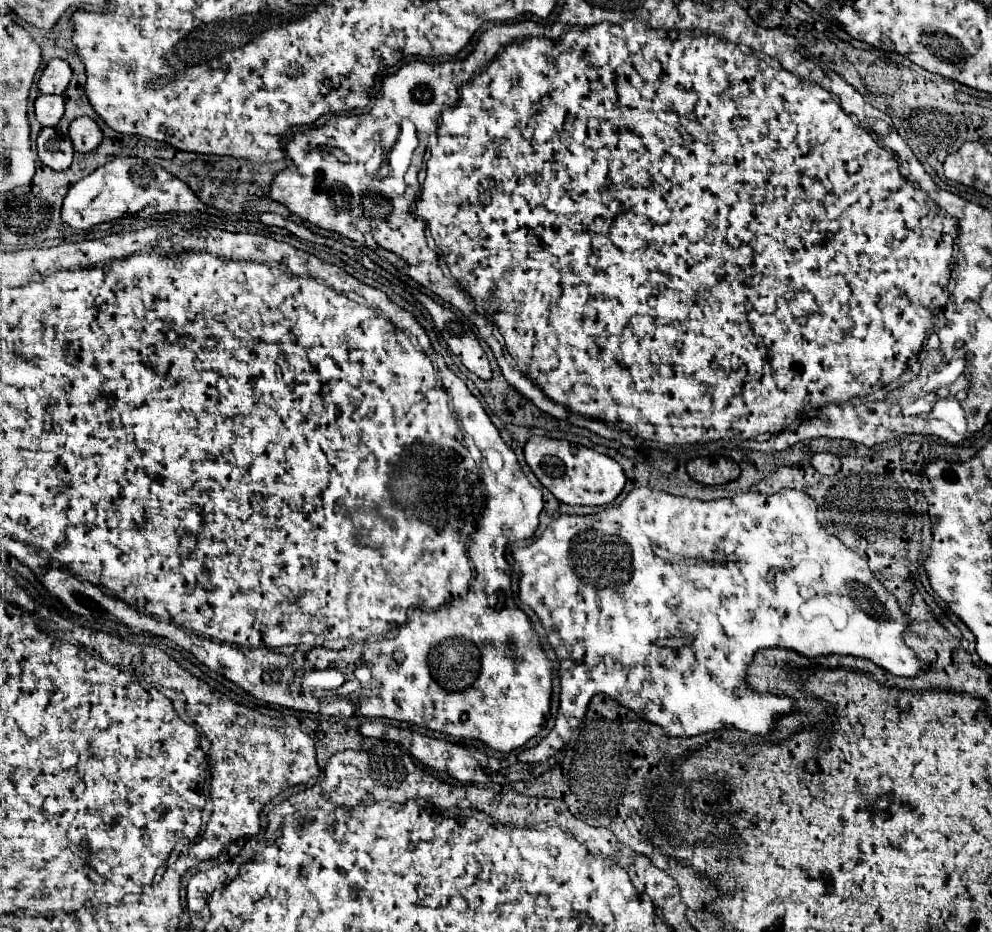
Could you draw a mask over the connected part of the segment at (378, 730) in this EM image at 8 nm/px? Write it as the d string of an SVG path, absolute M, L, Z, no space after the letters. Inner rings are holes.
M365 722L365 724L361 724L359 730L361 730L363 736L369 736L369 738L383 738L383 724Z

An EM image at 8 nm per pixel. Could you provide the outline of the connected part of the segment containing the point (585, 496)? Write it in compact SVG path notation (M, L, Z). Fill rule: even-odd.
M533 436L525 444L525 460L539 482L559 502L569 506L605 506L613 502L625 486L623 468L613 458L585 446L569 444L565 440Z

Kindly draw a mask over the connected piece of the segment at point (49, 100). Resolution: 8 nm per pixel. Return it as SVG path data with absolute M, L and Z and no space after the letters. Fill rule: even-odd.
M39 94L35 100L35 116L41 126L57 126L63 116L63 96Z

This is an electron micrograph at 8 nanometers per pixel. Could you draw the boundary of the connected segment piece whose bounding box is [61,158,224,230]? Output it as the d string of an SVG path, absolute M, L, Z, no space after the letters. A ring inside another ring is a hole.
M117 158L107 162L105 166L99 166L93 174L85 176L83 180L75 182L65 200L61 218L77 230L87 230L101 222L111 222L121 218L123 214L167 214L167 212L208 212L211 215L223 217L219 210L205 206L199 202L199 198L181 182L179 178L171 176L165 168L153 162L145 162L141 158Z

